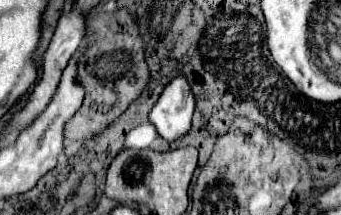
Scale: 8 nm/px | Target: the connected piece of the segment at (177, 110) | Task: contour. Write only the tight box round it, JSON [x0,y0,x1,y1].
[149,73,195,141]

